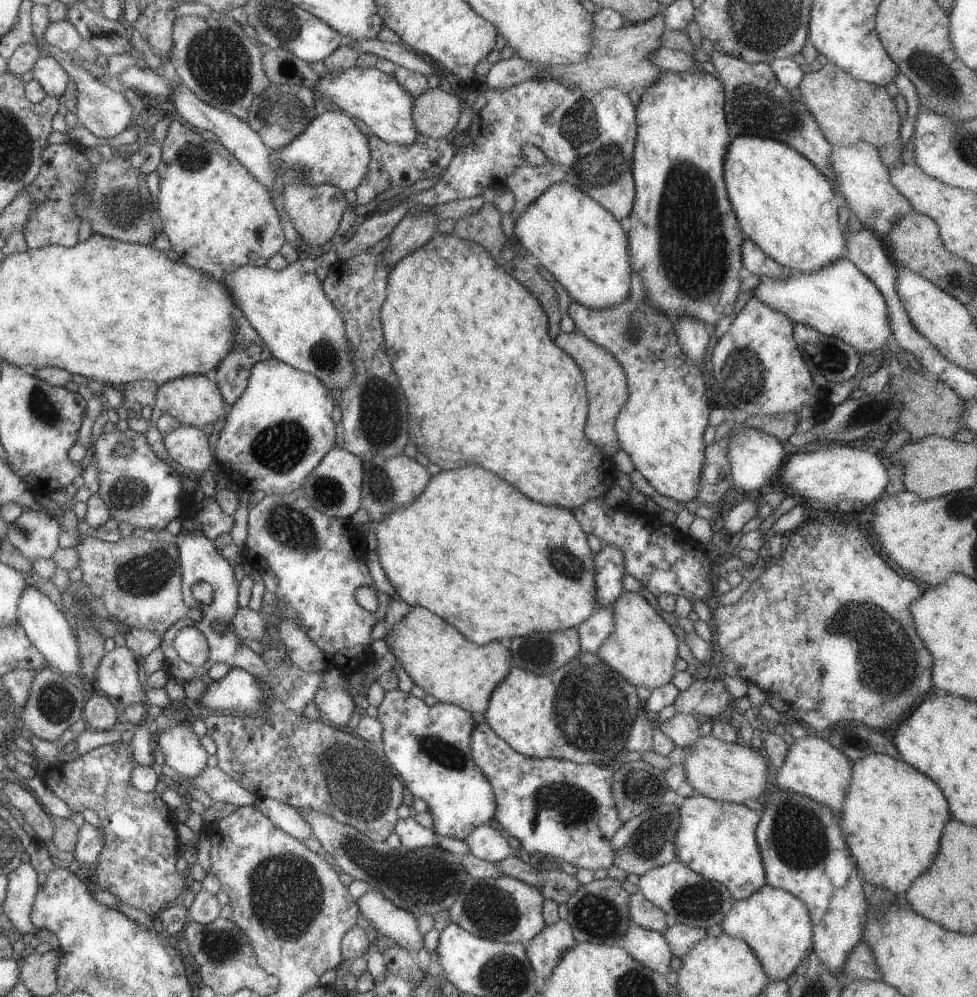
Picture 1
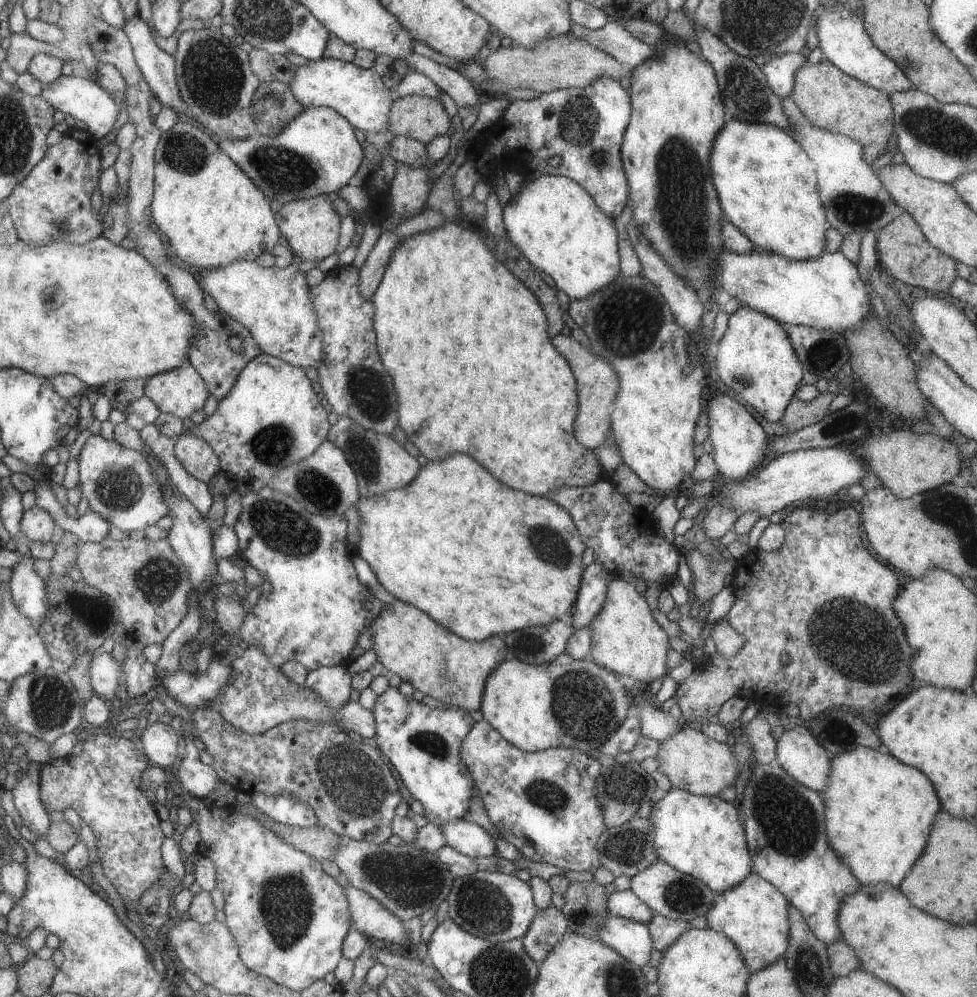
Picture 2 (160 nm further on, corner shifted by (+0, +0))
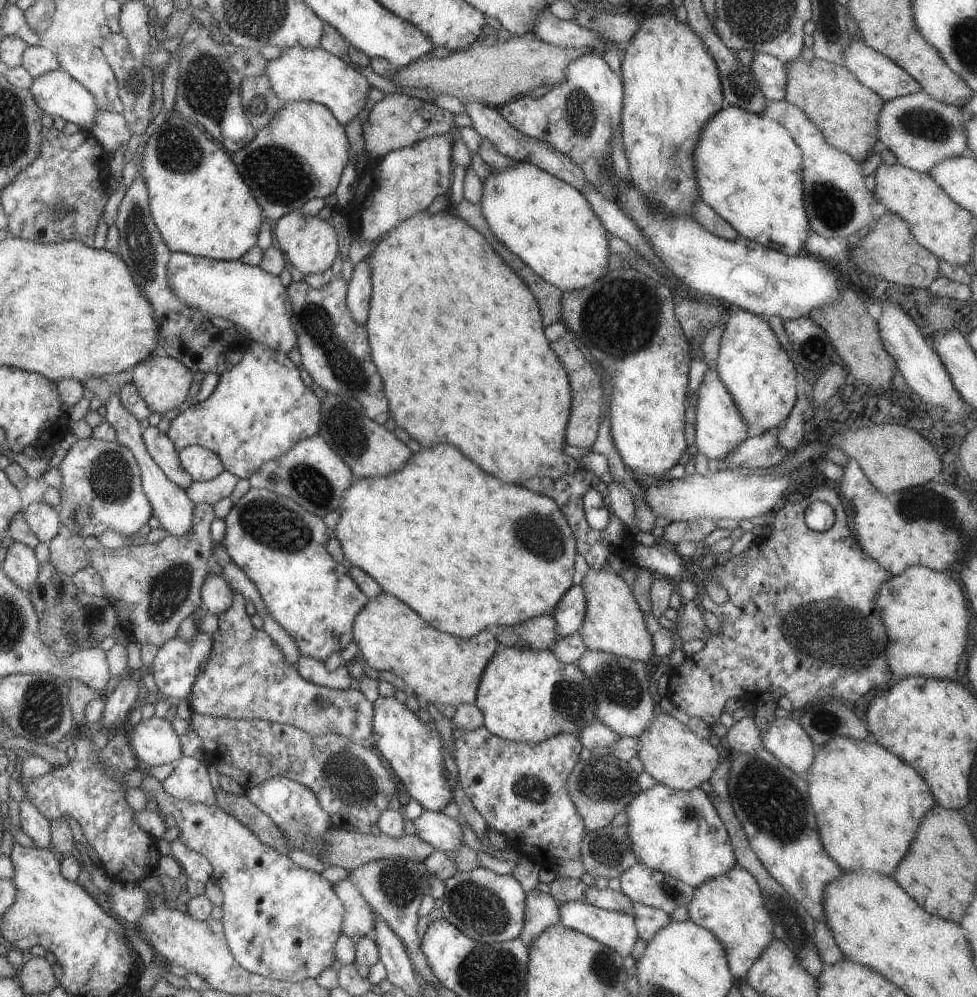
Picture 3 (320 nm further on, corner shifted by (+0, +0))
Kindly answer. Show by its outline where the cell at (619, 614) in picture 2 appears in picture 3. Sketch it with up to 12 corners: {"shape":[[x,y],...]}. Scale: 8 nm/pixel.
{"shape":[[590,566],[586,648],[648,666],[654,650],[630,587]]}

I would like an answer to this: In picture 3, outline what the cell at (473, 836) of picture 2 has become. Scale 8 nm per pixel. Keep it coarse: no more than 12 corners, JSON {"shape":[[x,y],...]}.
{"shape":[[422,811],[415,834],[446,853],[463,843],[461,820]]}

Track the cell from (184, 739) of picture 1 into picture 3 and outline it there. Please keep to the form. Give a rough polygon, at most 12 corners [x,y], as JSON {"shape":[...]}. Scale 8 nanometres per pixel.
{"shape":[[164,717],[124,731],[148,768],[182,757],[180,738]]}

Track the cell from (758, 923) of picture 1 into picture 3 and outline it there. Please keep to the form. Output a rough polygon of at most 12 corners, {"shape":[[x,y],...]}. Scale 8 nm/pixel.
{"shape":[[739,865],[686,904],[742,981],[773,938],[757,881]]}

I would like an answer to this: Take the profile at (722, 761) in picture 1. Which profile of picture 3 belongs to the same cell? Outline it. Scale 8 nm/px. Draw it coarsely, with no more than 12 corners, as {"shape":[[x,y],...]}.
{"shape":[[655,712],[636,757],[655,782],[686,791],[708,780],[717,752]]}

